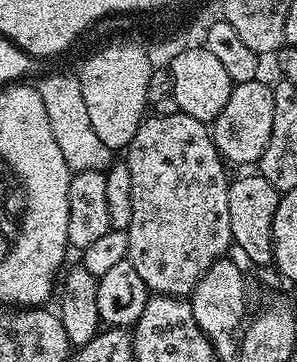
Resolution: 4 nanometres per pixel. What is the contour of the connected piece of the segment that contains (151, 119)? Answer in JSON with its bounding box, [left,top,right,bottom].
[123,111,233,298]

